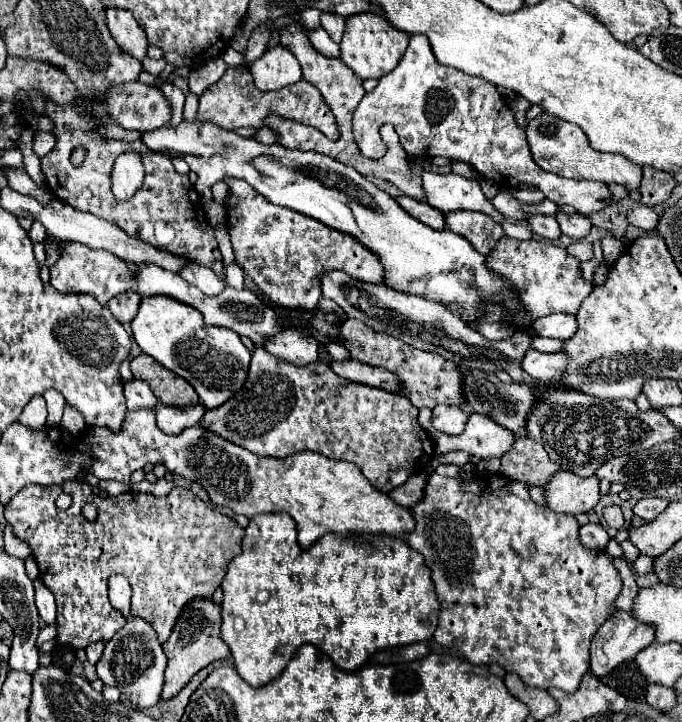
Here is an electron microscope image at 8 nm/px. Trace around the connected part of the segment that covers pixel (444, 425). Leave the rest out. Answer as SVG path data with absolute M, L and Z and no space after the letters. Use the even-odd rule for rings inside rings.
M437 405L433 409L433 427L447 433L447 435L461 435L469 413L457 405Z

